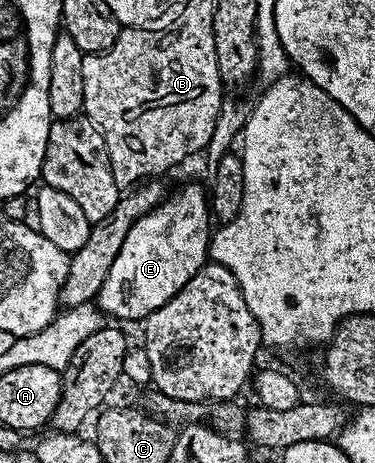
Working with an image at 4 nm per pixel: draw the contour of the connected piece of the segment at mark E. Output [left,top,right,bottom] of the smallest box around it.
[99,185,210,321]

